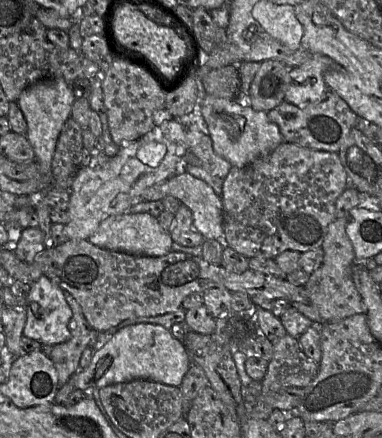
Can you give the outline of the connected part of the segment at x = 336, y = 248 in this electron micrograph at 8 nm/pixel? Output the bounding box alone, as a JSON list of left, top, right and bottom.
[304,218,366,323]

